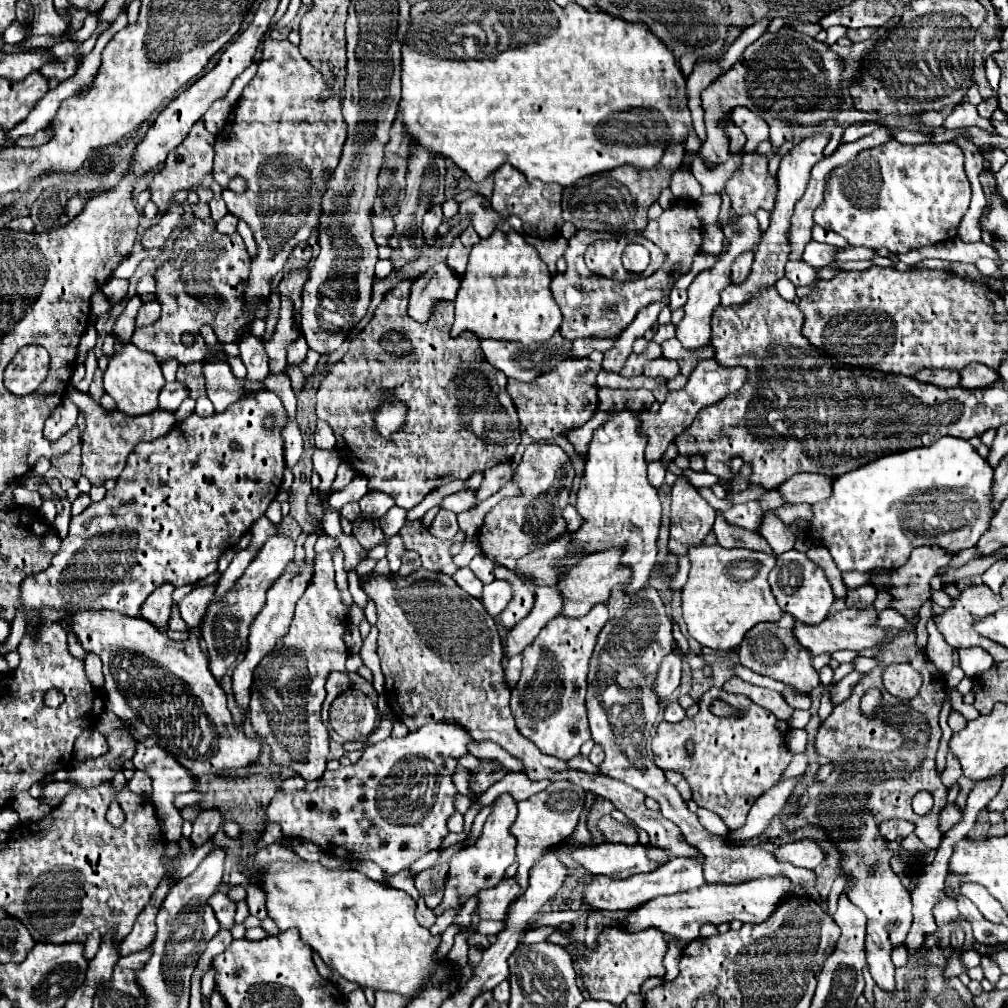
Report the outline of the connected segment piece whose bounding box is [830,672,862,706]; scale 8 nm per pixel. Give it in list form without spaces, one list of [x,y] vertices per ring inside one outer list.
[[[850,672],[848,676],[844,676],[832,690],[830,690],[830,700],[832,700],[832,704],[836,706],[836,704],[840,704],[840,702],[844,702],[846,698],[848,698],[848,694],[852,694],[852,688],[856,686],[856,682],[860,680],[860,672]]]

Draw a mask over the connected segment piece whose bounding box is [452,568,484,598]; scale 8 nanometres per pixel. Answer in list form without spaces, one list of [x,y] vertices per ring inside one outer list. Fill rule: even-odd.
[[[458,568],[458,570],[452,574],[452,580],[454,580],[462,590],[466,590],[468,594],[480,598],[484,584],[474,576],[474,572],[472,572],[470,568]]]

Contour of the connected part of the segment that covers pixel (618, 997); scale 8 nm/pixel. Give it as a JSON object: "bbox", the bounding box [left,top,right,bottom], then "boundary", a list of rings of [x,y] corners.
{"bbox":[546,928,668,1006],"boundary":[[[604,928],[602,934],[596,940],[598,942],[596,952],[590,950],[588,946],[578,948],[578,940],[574,940],[574,936],[570,932],[554,932],[552,936],[546,938],[546,942],[552,942],[552,944],[558,944],[558,946],[566,948],[572,956],[574,954],[584,956],[584,960],[590,966],[588,972],[580,972],[586,992],[594,1000],[608,1000],[616,1006],[620,1006],[622,1000],[628,994],[638,994],[642,984],[648,978],[652,978],[652,976],[662,978],[666,974],[666,970],[662,966],[662,960],[664,960],[664,954],[668,950],[668,944],[664,940],[664,934],[656,928],[638,932],[638,934],[628,934],[622,928]]]}

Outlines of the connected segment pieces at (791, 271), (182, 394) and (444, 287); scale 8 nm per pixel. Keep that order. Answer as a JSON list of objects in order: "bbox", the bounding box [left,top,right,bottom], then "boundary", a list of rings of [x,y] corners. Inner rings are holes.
[{"bbox":[786,262,816,286],"boundary":[[[786,262],[786,278],[794,286],[810,286],[816,280],[816,274],[806,262]]]},{"bbox":[158,382,188,412],"boundary":[[[170,382],[160,392],[160,406],[158,408],[164,408],[166,412],[176,412],[184,398],[188,398],[188,388],[180,382]]]},{"bbox":[408,264,460,322],"boundary":[[[446,264],[432,266],[424,276],[412,282],[408,316],[416,322],[428,322],[436,302],[452,302],[456,298],[460,278]]]}]

